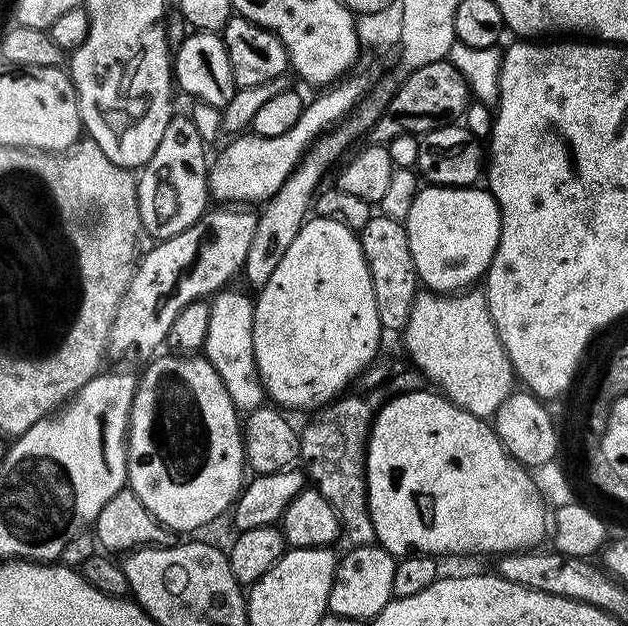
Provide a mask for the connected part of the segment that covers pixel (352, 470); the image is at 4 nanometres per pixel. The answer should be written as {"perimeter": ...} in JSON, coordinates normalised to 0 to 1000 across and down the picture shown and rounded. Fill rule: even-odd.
{"perimeter":[[[613,567],[597,572],[564,607],[565,623],[578,628],[559,626],[527,641],[505,655],[495,665],[500,668],[478,685],[475,722],[492,773],[506,781],[522,804],[529,804],[529,816],[535,816],[535,829],[545,843],[543,856],[553,858],[559,864],[556,869],[564,874],[594,871],[599,864],[586,810],[580,741],[583,709],[596,669],[623,634],[635,634],[639,628],[674,626],[682,615],[680,604],[667,591],[658,586],[643,591],[645,575],[637,573]]]}

